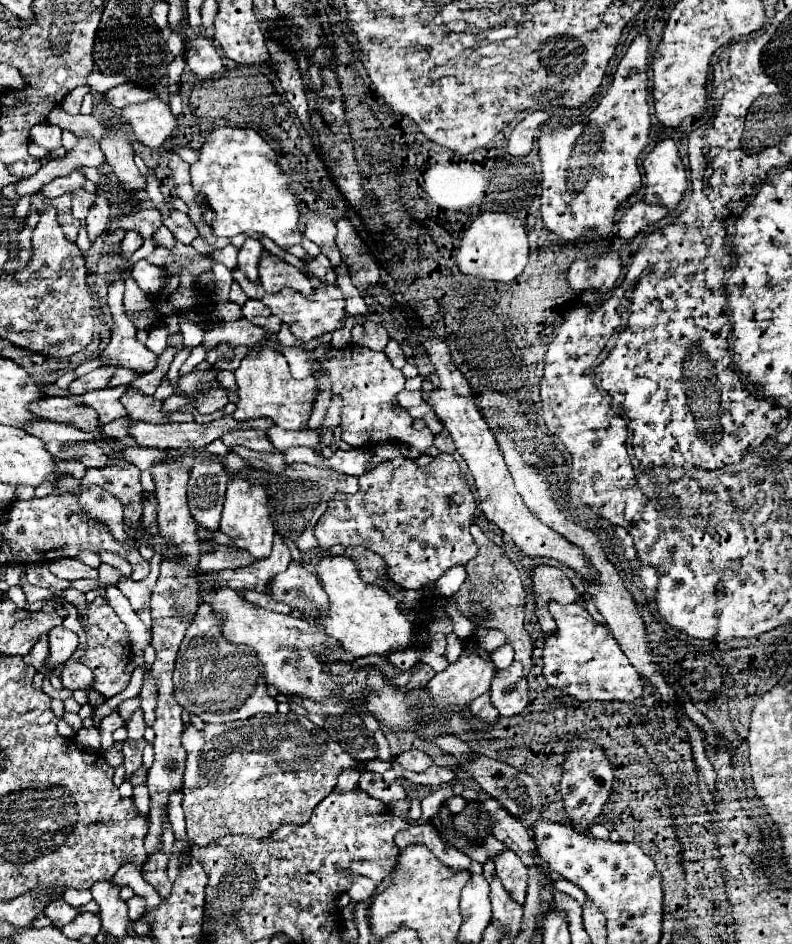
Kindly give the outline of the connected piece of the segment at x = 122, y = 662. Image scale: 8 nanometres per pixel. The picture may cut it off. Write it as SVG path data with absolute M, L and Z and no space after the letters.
M96 597L92 603L88 603L88 611L86 611L88 619L86 619L86 651L80 657L80 663L84 663L86 667L92 669L94 679L90 683L90 687L94 691L98 691L102 697L110 699L118 693L122 693L132 675L126 671L126 665L130 661L130 643L128 643L128 633L124 623L118 619L118 615L112 611L112 607L106 603L104 597Z

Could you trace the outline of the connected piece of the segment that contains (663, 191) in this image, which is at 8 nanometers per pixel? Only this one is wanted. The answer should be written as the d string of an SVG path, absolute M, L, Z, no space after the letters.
M672 139L660 141L642 163L646 175L644 201L674 211L686 191L686 171Z

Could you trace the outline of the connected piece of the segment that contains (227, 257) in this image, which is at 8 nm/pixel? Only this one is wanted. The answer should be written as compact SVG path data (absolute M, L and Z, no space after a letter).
M230 243L224 249L214 251L211 258L220 263L224 263L228 269L234 270L237 267L238 252L239 249Z

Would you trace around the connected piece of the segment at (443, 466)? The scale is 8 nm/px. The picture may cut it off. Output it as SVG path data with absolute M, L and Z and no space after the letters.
M440 453L440 457L434 457L426 467L418 467L412 459L406 457L394 457L360 475L358 493L336 493L330 499L326 513L318 521L314 535L322 551L332 545L362 545L386 559L388 573L398 587L422 589L426 583L438 581L450 567L466 565L470 559L474 559L476 543L470 535L470 523L473 522L475 511L476 503L468 481L452 455Z

